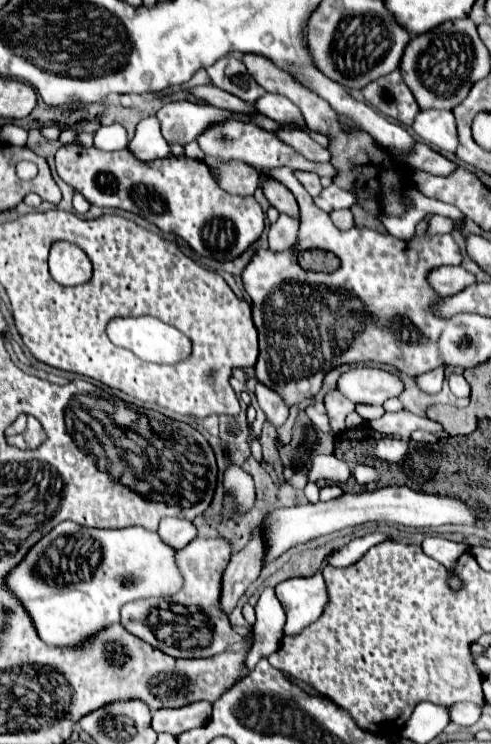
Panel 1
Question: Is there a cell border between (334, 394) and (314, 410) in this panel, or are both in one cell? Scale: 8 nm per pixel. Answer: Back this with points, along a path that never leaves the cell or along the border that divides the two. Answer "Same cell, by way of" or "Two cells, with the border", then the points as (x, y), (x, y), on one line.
Two cells, with the border (324, 403), (330, 419), (330, 424), (333, 433), (335, 435)

